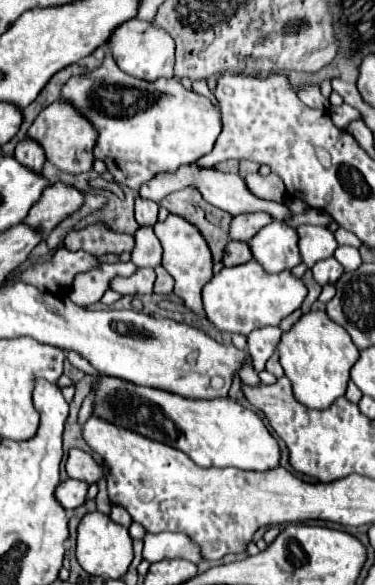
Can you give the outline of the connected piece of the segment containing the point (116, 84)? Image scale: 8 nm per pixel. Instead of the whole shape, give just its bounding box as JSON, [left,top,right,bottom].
[59,56,221,190]

